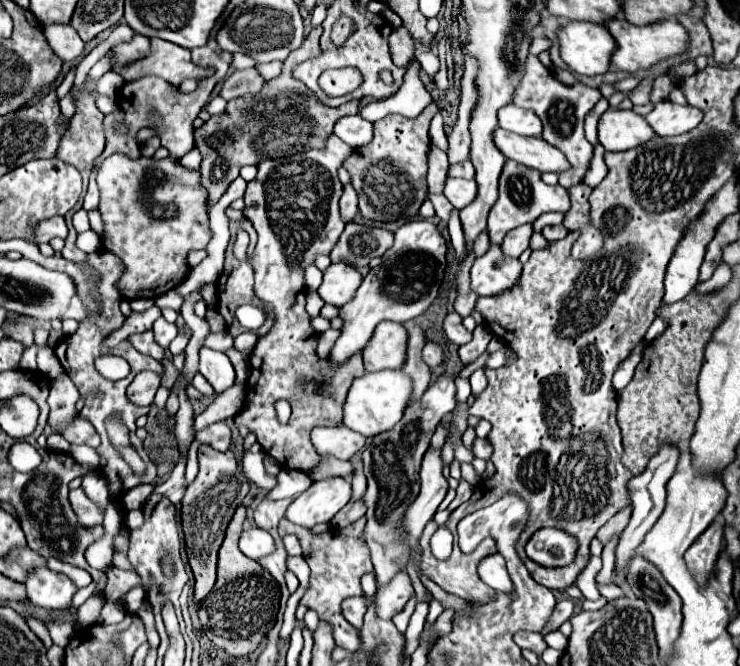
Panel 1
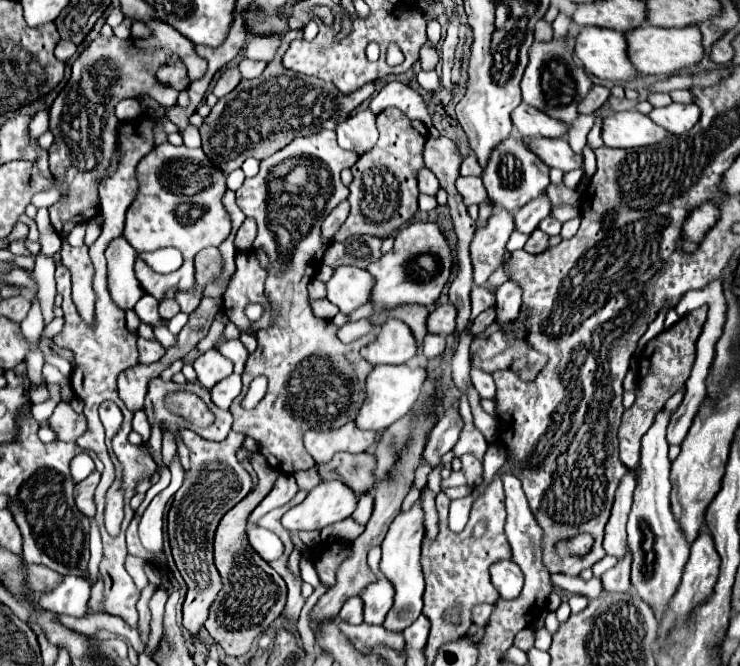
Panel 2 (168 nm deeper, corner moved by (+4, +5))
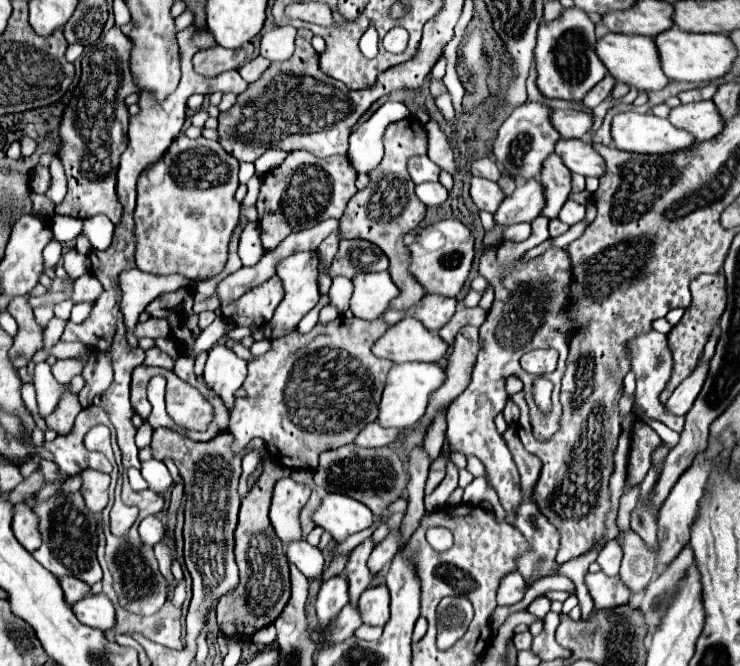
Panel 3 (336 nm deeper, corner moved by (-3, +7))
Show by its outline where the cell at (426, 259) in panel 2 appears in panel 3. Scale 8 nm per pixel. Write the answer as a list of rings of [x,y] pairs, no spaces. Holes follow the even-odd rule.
[[[440,220],[436,224],[430,224],[422,228],[416,236],[416,240],[408,246],[410,250],[410,264],[408,272],[420,282],[420,286],[428,294],[440,294],[440,296],[456,296],[462,288],[462,284],[468,278],[468,272],[472,268],[474,258],[474,238],[470,230],[458,222],[458,220]]]

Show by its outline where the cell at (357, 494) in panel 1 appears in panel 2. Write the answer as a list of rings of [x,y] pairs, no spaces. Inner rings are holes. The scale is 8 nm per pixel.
[[[369,492],[367,496],[359,496],[359,504],[357,504],[357,510],[353,514],[353,520],[357,520],[359,524],[367,524],[369,518],[371,518],[371,512],[373,512],[373,494]]]

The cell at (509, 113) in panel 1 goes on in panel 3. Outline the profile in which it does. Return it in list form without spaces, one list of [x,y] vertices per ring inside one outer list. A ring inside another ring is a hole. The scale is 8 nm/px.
[[[552,110],[550,122],[562,138],[582,138],[592,126],[592,114],[576,110]]]

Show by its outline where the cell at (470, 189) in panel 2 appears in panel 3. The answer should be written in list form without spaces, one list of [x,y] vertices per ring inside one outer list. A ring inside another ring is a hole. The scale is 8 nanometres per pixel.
[[[472,178],[470,196],[472,196],[474,204],[478,206],[478,210],[486,210],[490,214],[494,214],[498,210],[500,202],[504,200],[504,192],[500,190],[500,186],[496,182],[484,180],[484,178]]]

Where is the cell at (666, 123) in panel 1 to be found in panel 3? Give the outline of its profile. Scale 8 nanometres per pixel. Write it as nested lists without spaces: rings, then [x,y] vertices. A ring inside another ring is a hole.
[[[712,100],[708,102],[694,102],[694,104],[680,104],[670,110],[668,120],[692,136],[696,140],[710,140],[722,130],[720,114],[716,112],[716,106]]]

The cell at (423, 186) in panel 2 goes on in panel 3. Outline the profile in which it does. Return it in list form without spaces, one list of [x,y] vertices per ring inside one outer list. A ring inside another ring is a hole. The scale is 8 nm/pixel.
[[[414,156],[408,160],[408,172],[416,184],[438,182],[440,166],[434,164],[428,156]]]

